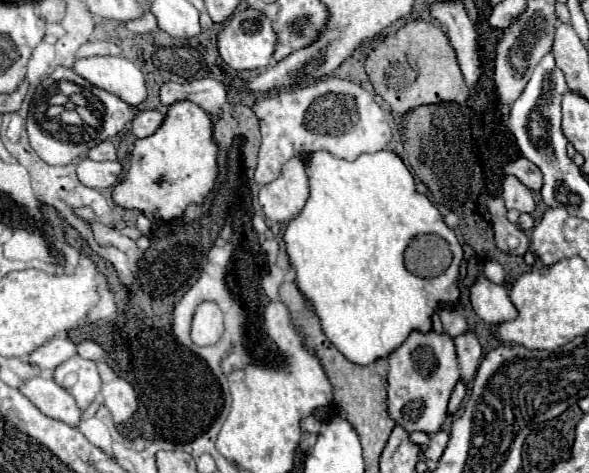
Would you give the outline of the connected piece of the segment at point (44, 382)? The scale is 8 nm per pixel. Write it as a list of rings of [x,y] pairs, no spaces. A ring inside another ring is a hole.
[[[33,377],[21,385],[21,393],[45,415],[59,419],[71,427],[79,423],[81,411],[75,405],[75,399],[53,379]]]

